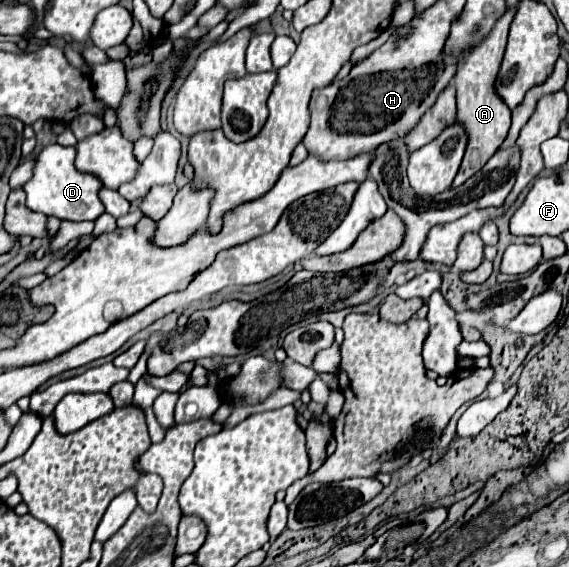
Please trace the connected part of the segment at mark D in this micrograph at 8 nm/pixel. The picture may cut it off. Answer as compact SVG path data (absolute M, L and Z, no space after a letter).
M51 144L41 150L37 156L37 166L33 178L23 186L27 192L27 206L33 212L41 212L47 216L57 216L61 220L97 220L103 212L105 206L99 198L99 190L103 188L103 182L85 172L77 172L75 168L75 146L61 146L61 144Z

